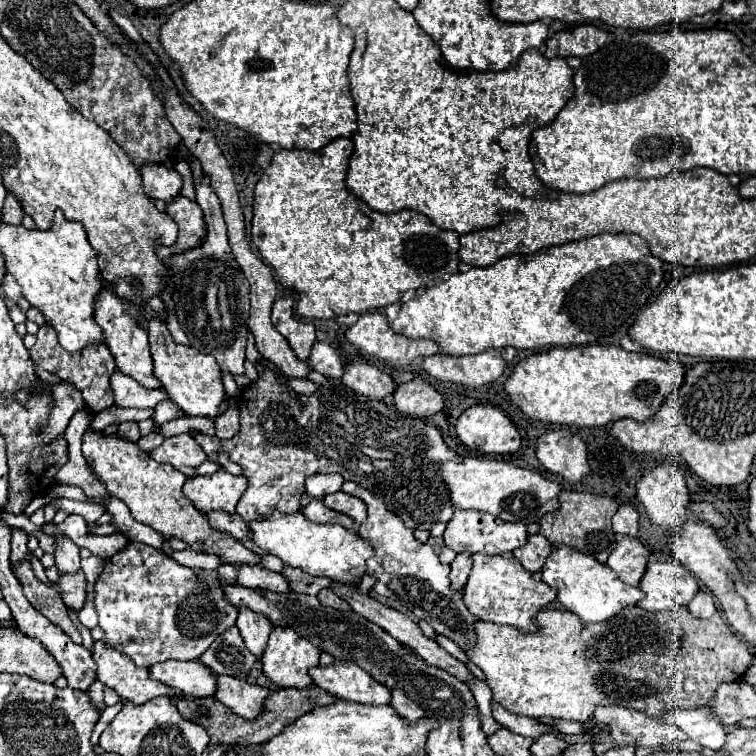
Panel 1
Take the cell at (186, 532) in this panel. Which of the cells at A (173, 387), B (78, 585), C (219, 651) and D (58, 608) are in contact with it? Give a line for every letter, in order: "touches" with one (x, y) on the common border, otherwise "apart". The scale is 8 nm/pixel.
A: apart
B: apart
C: apart
D: apart

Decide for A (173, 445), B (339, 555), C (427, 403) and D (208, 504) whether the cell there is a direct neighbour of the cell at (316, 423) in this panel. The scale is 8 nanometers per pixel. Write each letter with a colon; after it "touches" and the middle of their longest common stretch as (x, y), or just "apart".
A: touches (199, 445)
B: touches (271, 512)
C: touches (404, 413)
D: touches (243, 492)

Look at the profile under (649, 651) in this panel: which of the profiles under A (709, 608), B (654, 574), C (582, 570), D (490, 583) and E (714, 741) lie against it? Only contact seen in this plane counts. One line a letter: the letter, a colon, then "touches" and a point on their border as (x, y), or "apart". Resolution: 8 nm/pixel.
A: touches (699, 617)
B: touches (660, 610)
C: touches (597, 622)
D: touches (516, 627)
E: touches (681, 709)

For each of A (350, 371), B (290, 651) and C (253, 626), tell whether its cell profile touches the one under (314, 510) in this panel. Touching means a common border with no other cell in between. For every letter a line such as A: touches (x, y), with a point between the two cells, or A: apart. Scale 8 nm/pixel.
A: apart
B: apart
C: apart

